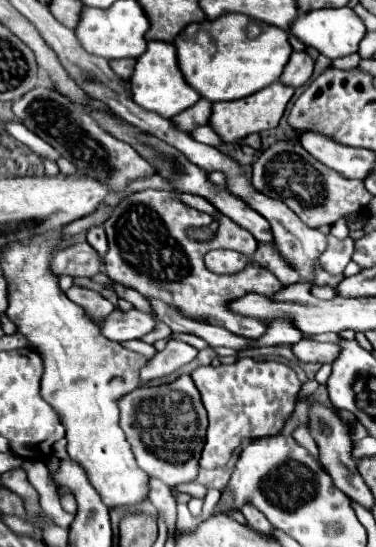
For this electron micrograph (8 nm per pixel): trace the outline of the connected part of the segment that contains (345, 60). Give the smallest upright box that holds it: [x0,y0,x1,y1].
[332,53,360,70]

